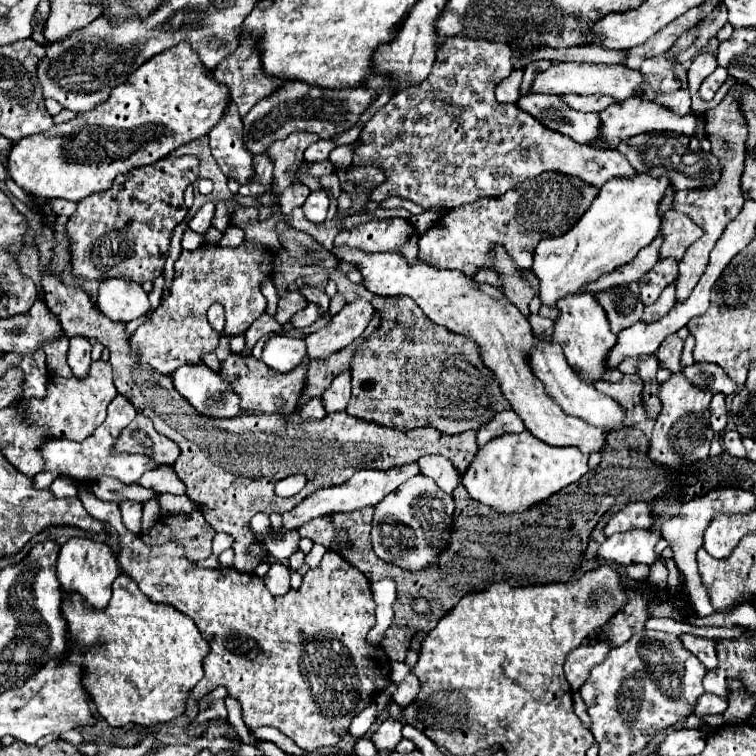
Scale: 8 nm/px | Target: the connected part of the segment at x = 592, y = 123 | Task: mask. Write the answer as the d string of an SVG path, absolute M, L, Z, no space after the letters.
M525 95L517 101L517 107L539 119L545 127L569 135L577 143L585 143L585 145L587 139L595 139L595 131L599 127L597 113L571 111L555 95Z

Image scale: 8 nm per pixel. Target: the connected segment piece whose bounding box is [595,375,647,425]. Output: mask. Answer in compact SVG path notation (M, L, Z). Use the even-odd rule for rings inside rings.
M625 375L617 383L603 381L597 383L595 389L627 407L627 411L631 411L631 425L647 419L647 409L643 403L643 379L639 375Z

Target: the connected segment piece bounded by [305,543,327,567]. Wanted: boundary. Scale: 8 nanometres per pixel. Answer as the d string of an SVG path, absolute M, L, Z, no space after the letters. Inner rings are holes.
M313 545L313 549L305 555L305 561L309 563L309 567L317 567L321 563L321 557L327 553L327 549L323 545Z

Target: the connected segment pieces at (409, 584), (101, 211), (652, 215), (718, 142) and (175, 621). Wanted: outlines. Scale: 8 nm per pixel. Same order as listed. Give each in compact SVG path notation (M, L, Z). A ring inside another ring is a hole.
M629 427L627 431L609 431L605 435L603 463L599 463L597 469L583 475L577 483L567 485L563 491L557 491L547 501L535 503L529 511L523 513L497 513L489 507L483 507L471 499L463 483L459 483L453 491L455 539L447 543L437 565L429 565L415 573L387 565L375 557L373 549L369 547L367 525L373 517L371 509L333 515L333 527L345 529L349 537L349 545L343 545L335 551L351 565L359 567L371 583L385 577L397 583L397 601L393 605L395 619L385 639L381 641L385 655L391 661L405 661L411 637L417 631L431 631L463 595L483 591L491 583L507 581L509 585L519 587L543 585L549 581L569 581L575 569L581 565L589 535L605 511L627 505L631 501L651 501L655 495L659 495L659 491L663 491L663 487L667 487L667 471L663 471L663 467L655 467L655 463L647 459L647 447L647 437L639 429ZM419 597L431 603L429 613L415 611L413 605Z
M195 155L165 157L153 165L135 167L127 175L117 175L111 189L83 199L65 227L71 275L85 283L107 277L145 283L161 275L171 233L189 211L183 193L197 177L199 159Z
M645 173L631 179L611 179L565 235L543 239L535 249L531 267L539 281L537 297L541 303L551 307L559 299L583 291L585 285L597 281L601 275L635 259L639 249L647 247L659 235L661 219L657 215L657 205L669 185L667 177L655 179Z
M739 83L737 87L729 87L725 99L715 107L709 109L705 113L705 133L707 139L711 141L713 149L711 153L719 159L721 163L721 177L715 185L711 187L699 187L699 189L683 189L677 191L675 195L675 203L673 209L687 215L695 225L699 225L703 229L703 237L699 237L699 241L695 241L687 253L683 255L683 259L679 261L679 279L677 279L677 301L683 301L689 293L691 287L695 287L695 283L699 281L699 277L703 275L707 263L709 263L709 253L715 247L715 243L719 241L719 237L723 235L725 227L741 213L743 209L743 191L741 191L741 175L743 175L743 163L745 163L745 141L747 141L747 119L743 115L743 97L747 95L751 87L747 83Z
M121 573L113 585L113 597L105 609L93 609L83 601L81 595L71 593L63 595L61 603L63 617L69 625L69 661L79 665L83 671L83 687L93 697L99 715L113 727L123 727L129 723L137 723L141 727L155 727L157 723L165 723L175 719L185 711L185 701L201 677L203 677L203 657L209 647L201 637L195 623L183 613L175 611L175 607L167 603L155 603L147 595L143 595L137 583Z

